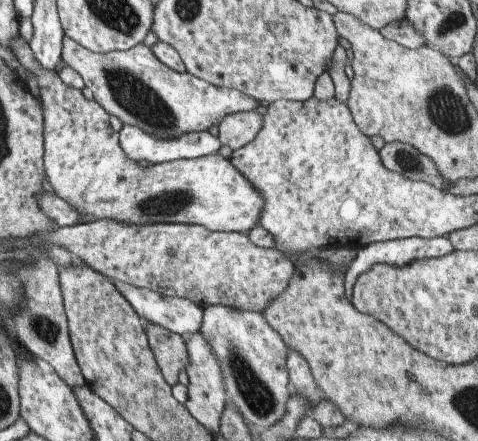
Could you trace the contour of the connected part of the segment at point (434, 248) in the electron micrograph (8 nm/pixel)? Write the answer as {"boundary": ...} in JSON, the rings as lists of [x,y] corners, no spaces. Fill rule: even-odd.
{"boundary":[[[446,236],[395,238],[360,246],[356,250],[356,257],[344,272],[344,291],[349,294],[356,276],[371,269],[372,265],[383,264],[402,268],[411,261],[443,257],[453,250]]]}

